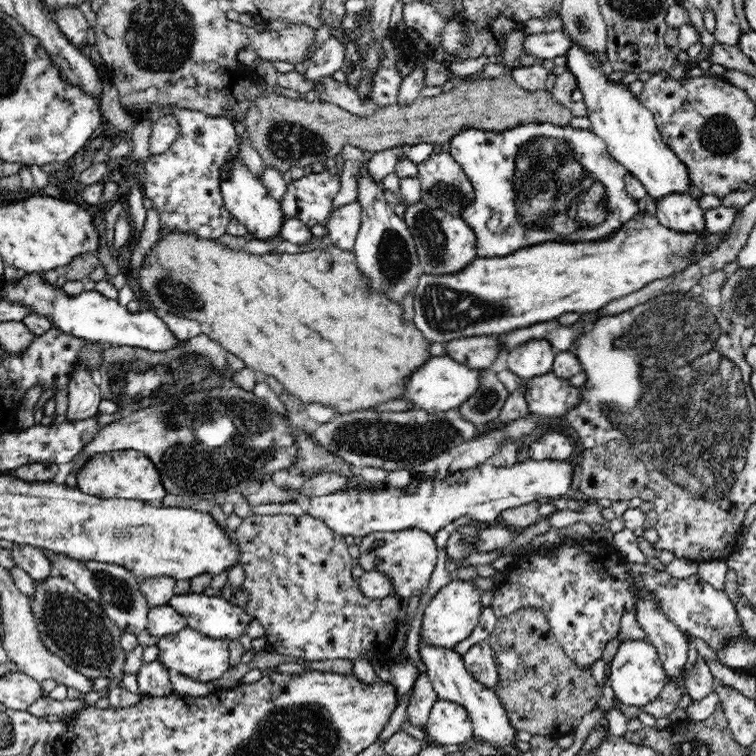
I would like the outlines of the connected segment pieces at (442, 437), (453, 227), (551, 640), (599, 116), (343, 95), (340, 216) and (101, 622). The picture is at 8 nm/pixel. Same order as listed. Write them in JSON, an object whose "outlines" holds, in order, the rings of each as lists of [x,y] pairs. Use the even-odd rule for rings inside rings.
{"outlines":[[[[456,409],[444,412],[374,412],[362,410],[338,415],[334,420],[322,423],[314,434],[309,434],[331,454],[338,455],[357,469],[364,466],[392,470],[411,470],[452,448],[480,436],[476,424],[461,416]]],[[[395,173],[385,176],[380,183],[384,190],[388,189],[397,193],[398,203],[406,206],[402,219],[406,221],[406,227],[410,229],[410,233],[414,237],[414,244],[421,264],[421,273],[433,274],[434,276],[454,274],[454,272],[464,270],[470,262],[474,262],[478,258],[476,233],[464,219],[460,216],[456,217],[441,208],[430,208],[421,200],[418,204],[412,204],[412,206],[405,204],[399,196],[399,177]]],[[[526,606],[508,616],[498,618],[488,640],[498,669],[498,686],[494,688],[494,692],[500,697],[506,715],[517,731],[524,730],[532,736],[547,736],[554,742],[556,737],[571,736],[582,716],[596,707],[598,699],[602,696],[602,688],[598,687],[598,682],[592,677],[590,667],[578,666],[564,653],[552,634],[548,619],[539,608]]],[[[573,40],[570,50],[564,55],[567,57],[565,68],[576,76],[578,89],[582,91],[583,101],[588,108],[589,130],[606,143],[609,154],[644,185],[655,203],[674,192],[688,194],[693,182],[686,164],[662,140],[653,114],[644,108],[636,95],[632,95],[628,85],[608,80],[599,56],[587,52]]],[[[332,76],[322,77],[313,83],[318,100],[322,102],[337,104],[348,112],[366,117],[378,108],[372,100],[362,100],[348,83],[336,81]]],[[[356,200],[330,213],[327,220],[328,234],[332,244],[340,250],[352,251],[355,247],[355,238],[361,225],[361,210]]],[[[58,574],[36,581],[34,594],[29,599],[42,643],[52,654],[88,678],[109,678],[109,706],[126,708],[142,700],[141,693],[128,691],[121,682],[126,657],[120,647],[121,628],[106,615],[98,602],[82,594],[74,583]]]]}

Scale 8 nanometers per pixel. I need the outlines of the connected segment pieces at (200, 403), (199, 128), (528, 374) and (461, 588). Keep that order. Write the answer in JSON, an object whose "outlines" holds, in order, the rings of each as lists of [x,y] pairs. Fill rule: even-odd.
{"outlines":[[[[200,333],[190,340],[186,340],[186,344],[182,346],[174,346],[172,350],[166,350],[166,352],[152,352],[144,348],[128,347],[128,346],[116,346],[116,345],[104,345],[104,352],[102,355],[102,366],[94,370],[93,378],[94,383],[100,387],[101,396],[104,400],[109,400],[114,402],[120,410],[122,410],[122,418],[112,421],[107,426],[100,429],[100,432],[92,438],[92,442],[88,442],[84,446],[84,450],[80,454],[76,455],[73,460],[74,465],[70,472],[72,474],[78,474],[82,470],[82,466],[96,455],[104,455],[108,452],[113,451],[139,451],[144,453],[151,461],[156,465],[158,473],[160,473],[160,480],[164,487],[166,487],[167,494],[184,495],[188,497],[199,497],[203,501],[212,501],[213,496],[220,496],[220,498],[225,498],[228,494],[238,494],[246,488],[246,484],[251,480],[261,478],[264,474],[272,475],[276,470],[288,469],[293,463],[295,456],[298,454],[298,449],[296,449],[296,441],[294,441],[294,436],[296,432],[305,432],[305,430],[299,430],[294,428],[292,424],[288,422],[288,419],[280,417],[278,413],[270,409],[264,400],[257,398],[252,390],[254,386],[258,383],[256,374],[257,372],[252,368],[244,368],[238,370],[233,377],[232,381],[226,381],[224,377],[224,372],[228,368],[227,362],[227,350],[218,343],[216,340],[212,340],[210,336]]],[[[170,105],[170,112],[179,122],[179,135],[166,152],[148,158],[145,163],[146,176],[142,190],[157,209],[163,234],[177,230],[185,234],[195,234],[198,238],[219,239],[227,233],[226,229],[232,217],[222,200],[220,176],[231,160],[241,159],[238,140],[245,135],[238,135],[231,121],[224,117],[208,116],[198,110],[191,111],[176,105]]],[[[529,340],[508,351],[508,369],[523,381],[551,373],[556,350],[548,340]]],[[[451,579],[426,606],[420,632],[422,643],[436,647],[436,649],[454,649],[462,640],[466,640],[472,634],[472,630],[478,626],[478,618],[483,610],[480,598],[482,598],[482,592],[472,580]]]]}

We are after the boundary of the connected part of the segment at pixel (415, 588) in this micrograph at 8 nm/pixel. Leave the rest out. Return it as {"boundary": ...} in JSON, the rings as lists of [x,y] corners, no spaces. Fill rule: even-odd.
{"boundary":[[[417,528],[398,532],[372,532],[362,537],[357,562],[366,572],[378,570],[388,576],[394,595],[406,603],[412,596],[420,597],[426,592],[428,580],[436,566],[437,552],[434,536]]]}

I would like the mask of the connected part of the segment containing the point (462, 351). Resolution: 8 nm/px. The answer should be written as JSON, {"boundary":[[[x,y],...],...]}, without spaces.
{"boundary":[[[482,335],[450,340],[446,342],[444,354],[469,368],[489,369],[500,356],[498,336]]]}

